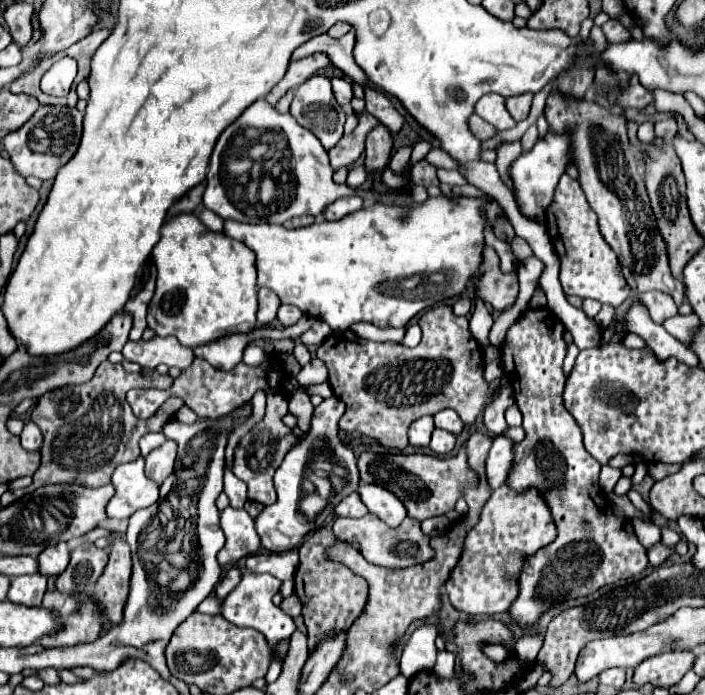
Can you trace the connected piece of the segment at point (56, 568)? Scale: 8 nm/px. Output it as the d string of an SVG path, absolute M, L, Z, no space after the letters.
M60 541L42 551L42 555L38 557L38 567L40 573L44 575L60 575L68 567L68 561L70 561L70 549L64 541Z

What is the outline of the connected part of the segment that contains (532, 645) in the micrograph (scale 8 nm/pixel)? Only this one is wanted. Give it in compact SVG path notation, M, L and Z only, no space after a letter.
M536 631L534 633L524 633L522 635L522 639L516 643L516 647L514 647L514 653L516 653L516 657L520 659L520 661L526 661L528 665L532 665L534 661L536 661L536 655L538 655L538 651L540 651L540 647L542 647L542 635L538 635Z

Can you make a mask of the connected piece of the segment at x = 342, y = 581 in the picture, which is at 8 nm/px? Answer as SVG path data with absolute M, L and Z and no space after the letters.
M322 527L308 541L304 541L302 547L298 549L300 565L294 575L294 593L302 601L302 617L308 627L310 651L314 649L314 645L320 637L330 635L334 631L348 629L362 615L362 611L368 603L366 579L354 575L352 571L348 571L348 567L344 567L340 563L326 561L324 551L334 541L336 541L336 537L332 535L332 531Z

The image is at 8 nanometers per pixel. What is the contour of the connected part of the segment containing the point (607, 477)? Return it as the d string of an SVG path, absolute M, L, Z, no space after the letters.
M602 467L602 473L600 473L600 487L604 493L612 493L616 481L622 477L620 469L614 469L614 467Z

